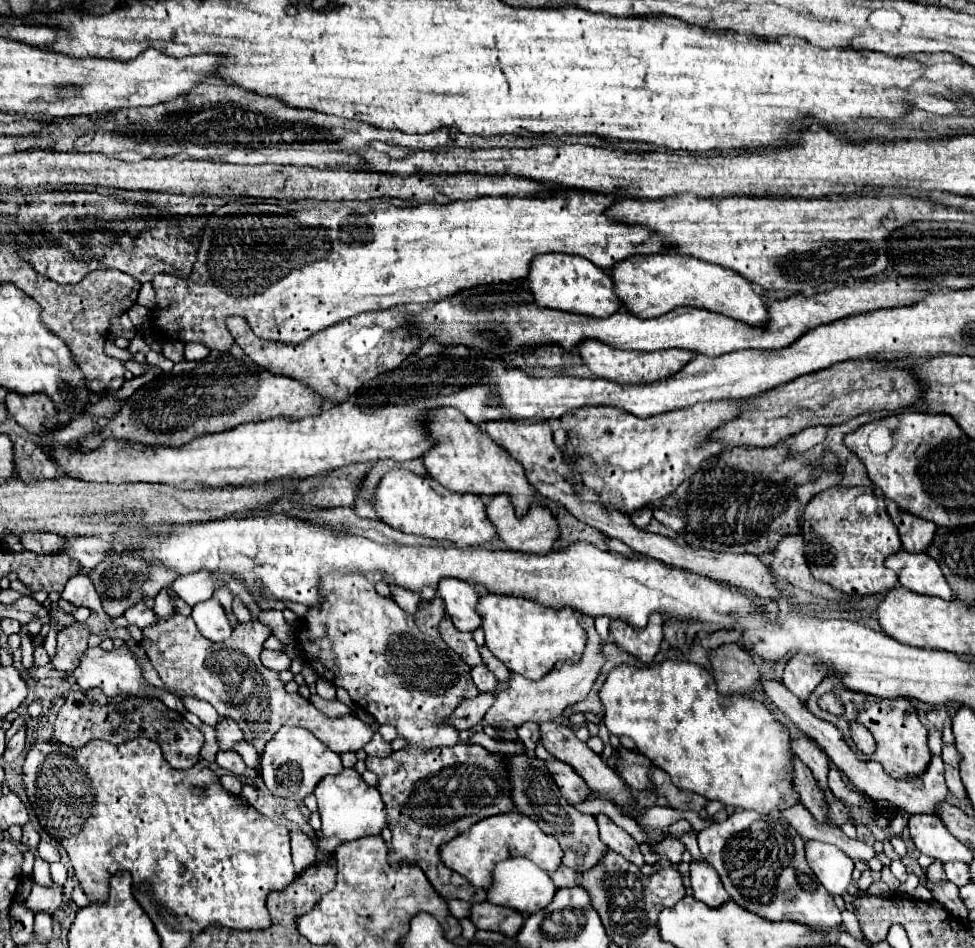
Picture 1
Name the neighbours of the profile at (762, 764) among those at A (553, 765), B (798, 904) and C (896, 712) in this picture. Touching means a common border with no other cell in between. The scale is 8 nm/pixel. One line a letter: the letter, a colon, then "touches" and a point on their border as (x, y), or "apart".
A: apart
B: touches (754, 810)
C: apart

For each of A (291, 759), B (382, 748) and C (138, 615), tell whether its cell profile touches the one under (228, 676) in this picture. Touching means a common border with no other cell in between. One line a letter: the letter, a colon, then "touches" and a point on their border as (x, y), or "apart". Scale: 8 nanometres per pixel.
A: touches (307, 730)
B: touches (370, 740)
C: touches (152, 624)

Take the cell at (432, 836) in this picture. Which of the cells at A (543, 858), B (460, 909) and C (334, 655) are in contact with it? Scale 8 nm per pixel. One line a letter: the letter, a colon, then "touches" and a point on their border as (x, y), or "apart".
A: touches (454, 838)
B: touches (462, 900)
C: touches (434, 746)

